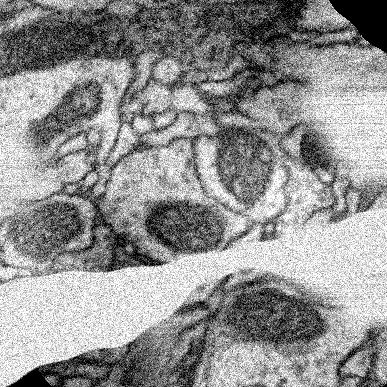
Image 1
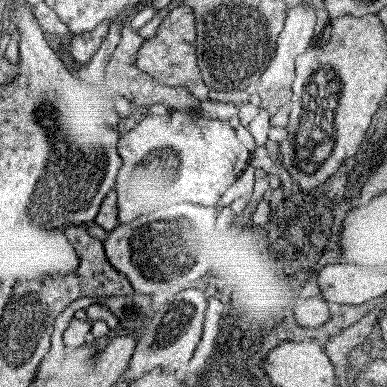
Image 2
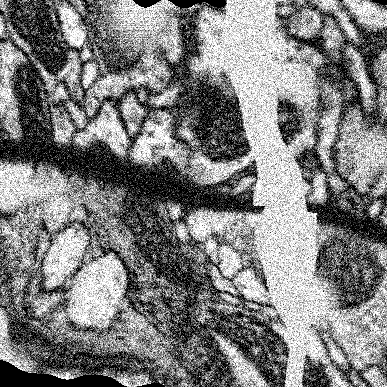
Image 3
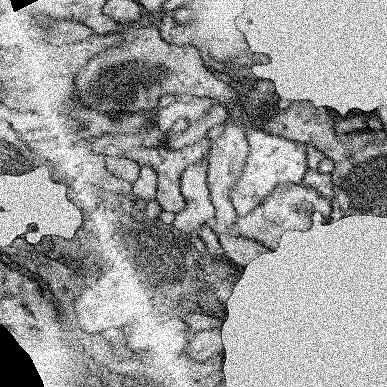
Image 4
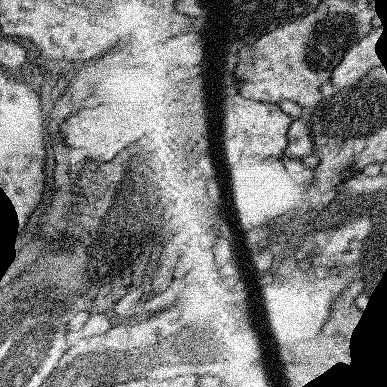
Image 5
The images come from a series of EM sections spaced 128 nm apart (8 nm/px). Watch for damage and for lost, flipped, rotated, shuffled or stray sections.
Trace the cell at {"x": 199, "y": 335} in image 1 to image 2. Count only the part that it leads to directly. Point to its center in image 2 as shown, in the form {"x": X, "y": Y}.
{"x": 122, "y": 106}

